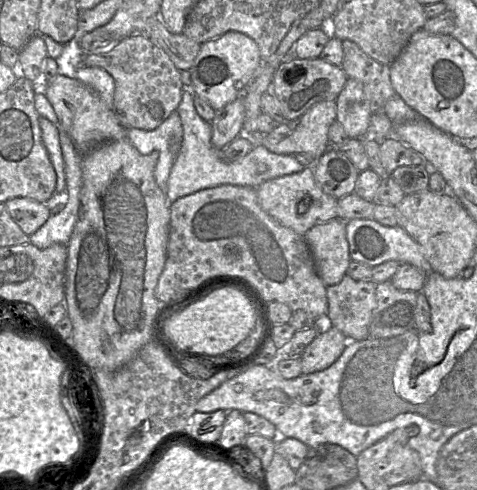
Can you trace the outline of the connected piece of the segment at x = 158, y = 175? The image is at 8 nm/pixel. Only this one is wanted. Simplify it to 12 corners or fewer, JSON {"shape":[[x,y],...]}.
{"shape":[[177,111],[152,131],[125,128],[142,155],[158,151],[154,170],[166,193],[183,128]]}

